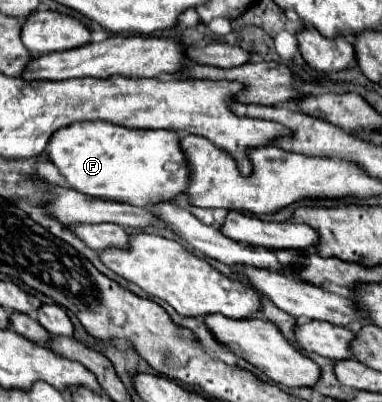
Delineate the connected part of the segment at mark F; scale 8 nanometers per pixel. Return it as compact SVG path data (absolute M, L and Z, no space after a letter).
M103 121L69 125L53 133L47 155L71 189L139 207L173 199L185 191L189 177L179 135L163 129L139 129L139 133L131 133L129 129L115 129L115 125L103 125Z

